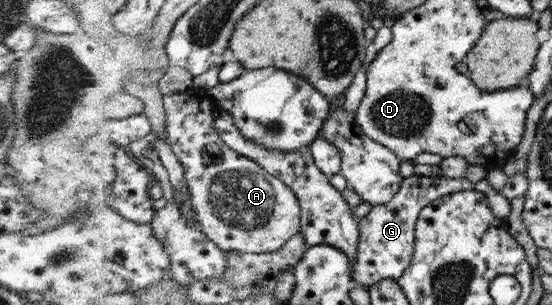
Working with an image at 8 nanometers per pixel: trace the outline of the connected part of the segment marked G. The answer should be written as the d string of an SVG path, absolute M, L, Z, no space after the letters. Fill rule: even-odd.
M413 174L404 178L400 191L393 197L392 201L383 206L373 206L368 215L361 218L361 238L357 248L357 260L353 266L353 281L359 285L370 286L381 282L383 279L398 281L401 275L412 264L415 242L416 224L423 210L433 201L465 190L477 190L483 193L496 217L505 220L511 213L510 200L501 196L499 190L489 184L488 177L476 183L471 183L465 176L451 179L448 177L425 177Z

